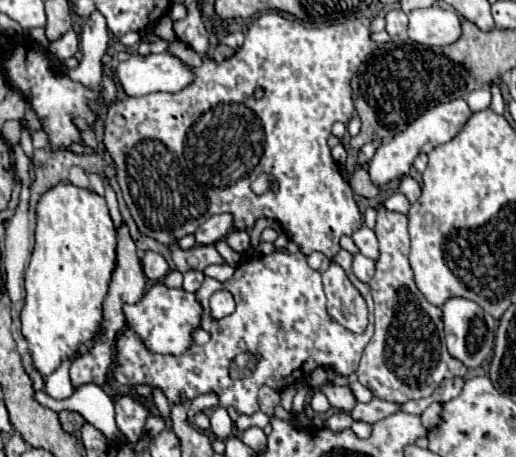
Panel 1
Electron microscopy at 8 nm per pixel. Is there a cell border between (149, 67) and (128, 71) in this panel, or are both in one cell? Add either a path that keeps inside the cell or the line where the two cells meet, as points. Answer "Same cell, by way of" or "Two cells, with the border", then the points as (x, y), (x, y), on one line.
Same cell, by way of (138, 67)

